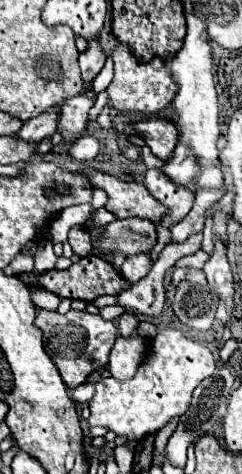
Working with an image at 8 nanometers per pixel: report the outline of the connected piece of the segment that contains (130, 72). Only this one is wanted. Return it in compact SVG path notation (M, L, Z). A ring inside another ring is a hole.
M116 45L112 59L114 59L114 79L106 91L108 91L110 103L118 111L124 111L124 113L130 113L130 111L160 113L162 109L166 109L172 103L174 93L176 93L176 85L174 85L174 79L170 75L166 75L166 83L164 83L164 61L162 59L154 57L148 63L140 63L130 53L130 49L126 49L126 45Z

